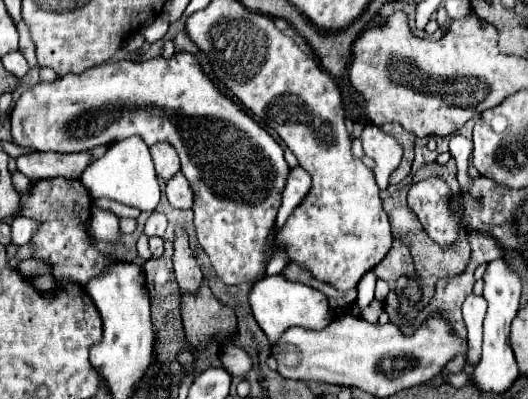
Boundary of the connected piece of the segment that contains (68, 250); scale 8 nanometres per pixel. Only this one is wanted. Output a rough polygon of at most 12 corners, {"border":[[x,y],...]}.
{"border":[[34,181],[22,213],[38,221],[34,259],[86,285],[118,259],[88,235],[80,181]]}

